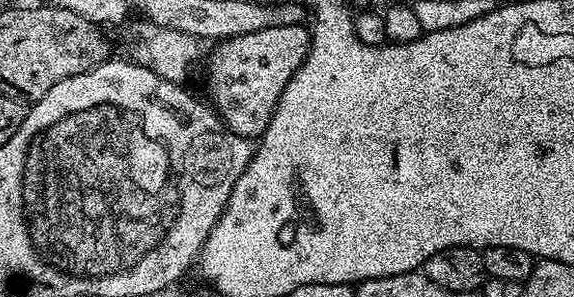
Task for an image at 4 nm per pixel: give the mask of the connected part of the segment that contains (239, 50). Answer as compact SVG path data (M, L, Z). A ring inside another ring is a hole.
M274 26L273 28L261 28L261 32L249 32L245 36L233 36L222 39L215 50L215 55L207 62L207 94L210 105L216 114L223 119L228 130L232 130L237 136L248 140L258 140L263 137L265 128L273 116L273 112L279 103L281 92L285 92L285 84L295 74L297 68L307 55L307 49L311 46L311 34L308 27L298 26Z

